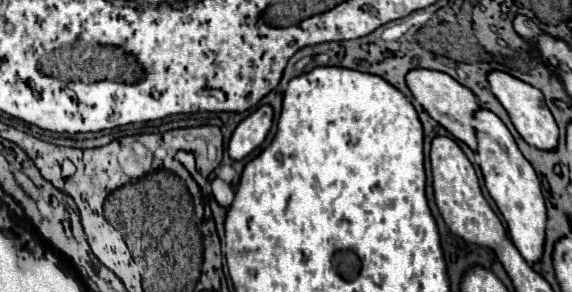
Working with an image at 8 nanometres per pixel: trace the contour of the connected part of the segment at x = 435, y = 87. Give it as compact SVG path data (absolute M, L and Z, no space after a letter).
M412 69L406 75L406 83L414 95L414 99L428 111L432 119L436 119L442 127L450 131L452 137L464 141L470 145L470 149L476 151L476 139L474 139L474 127L472 127L472 115L478 109L474 93L460 85L456 79L452 79L448 73L432 71L432 69Z

